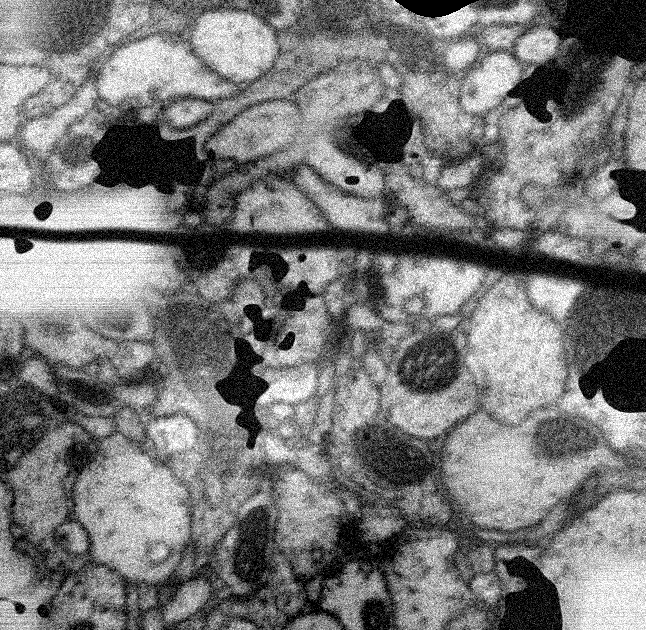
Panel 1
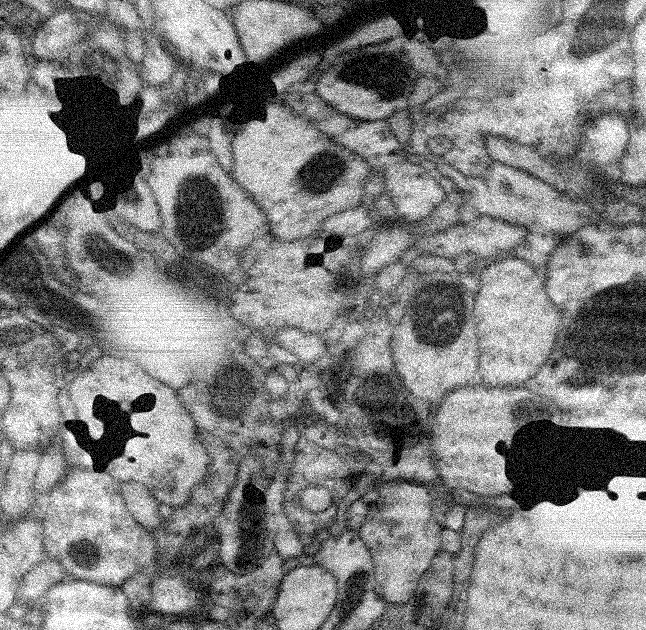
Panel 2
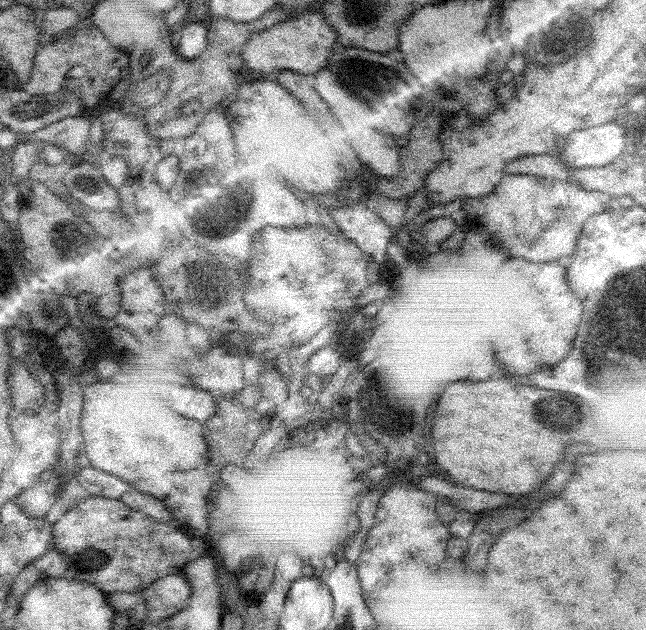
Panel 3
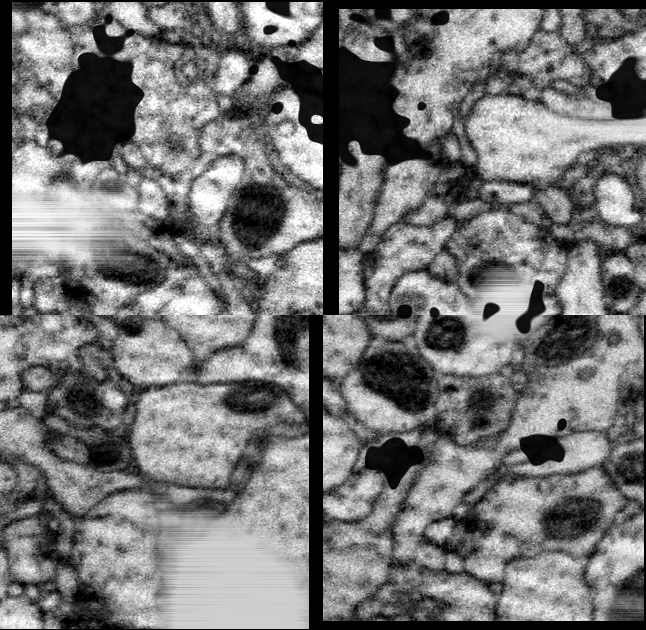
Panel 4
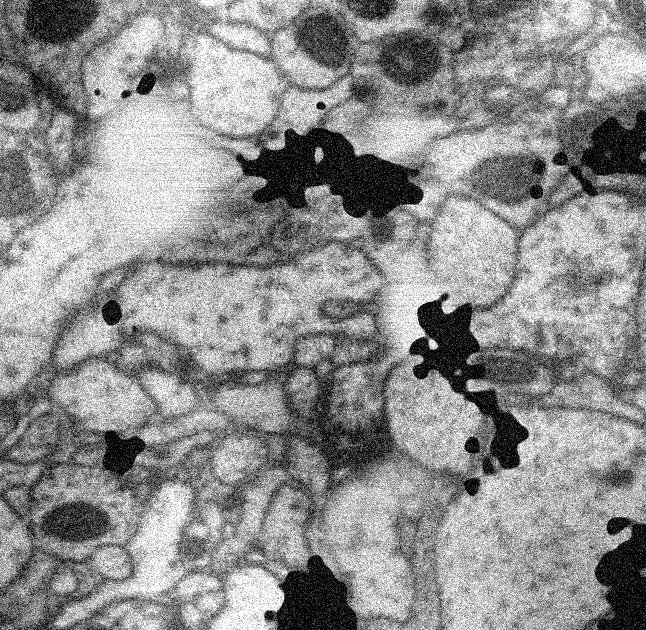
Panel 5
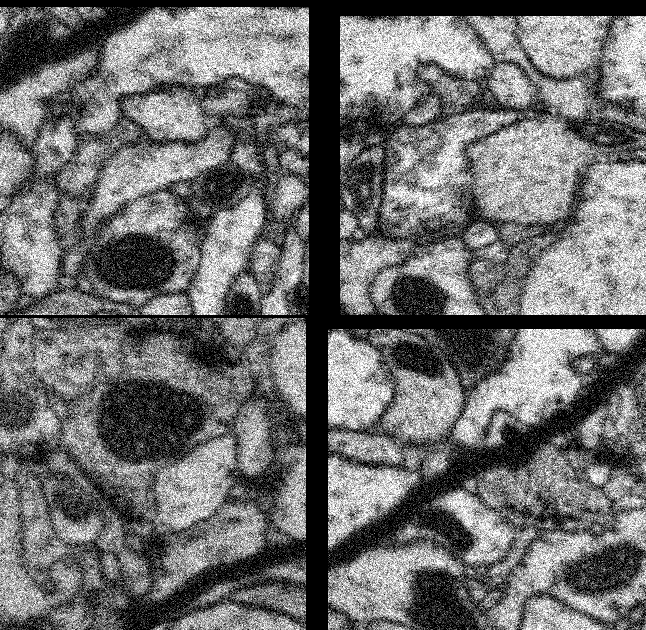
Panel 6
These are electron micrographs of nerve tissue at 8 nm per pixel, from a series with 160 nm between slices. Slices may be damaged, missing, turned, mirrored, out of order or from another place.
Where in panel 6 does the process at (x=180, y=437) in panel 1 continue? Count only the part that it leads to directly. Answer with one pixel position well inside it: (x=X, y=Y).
(x=230, y=234)

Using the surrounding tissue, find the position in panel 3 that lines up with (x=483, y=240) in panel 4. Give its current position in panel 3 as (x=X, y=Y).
(x=100, y=526)

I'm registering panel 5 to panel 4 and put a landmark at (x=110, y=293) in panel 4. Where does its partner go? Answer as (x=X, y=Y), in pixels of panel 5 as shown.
(x=12, y=229)

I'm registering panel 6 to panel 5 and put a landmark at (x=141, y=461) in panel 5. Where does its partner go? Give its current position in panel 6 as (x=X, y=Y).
(x=199, y=189)

